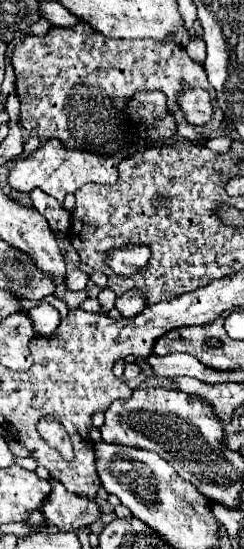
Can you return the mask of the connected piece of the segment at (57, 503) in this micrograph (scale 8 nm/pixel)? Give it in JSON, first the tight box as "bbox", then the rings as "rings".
{"bbox":[43,478,99,532],"rings":[[[49,478],[49,484],[51,494],[43,504],[43,512],[51,524],[55,524],[59,530],[75,532],[97,520],[99,508],[93,500],[67,492],[57,478]]]}

